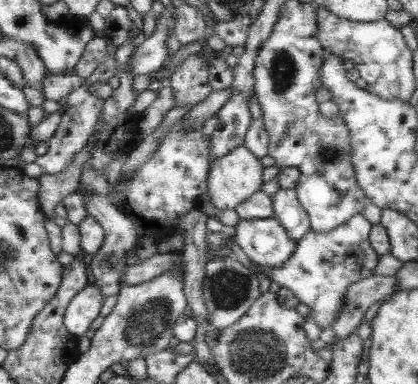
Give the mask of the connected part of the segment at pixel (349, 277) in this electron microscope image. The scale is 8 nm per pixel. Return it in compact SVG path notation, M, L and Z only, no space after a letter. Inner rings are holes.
M362 214L352 216L347 223L331 232L308 232L299 241L299 250L280 268L257 264L272 281L292 290L301 304L308 306L310 317L320 328L330 328L345 306L348 286L374 275L379 254L369 242L373 225Z

